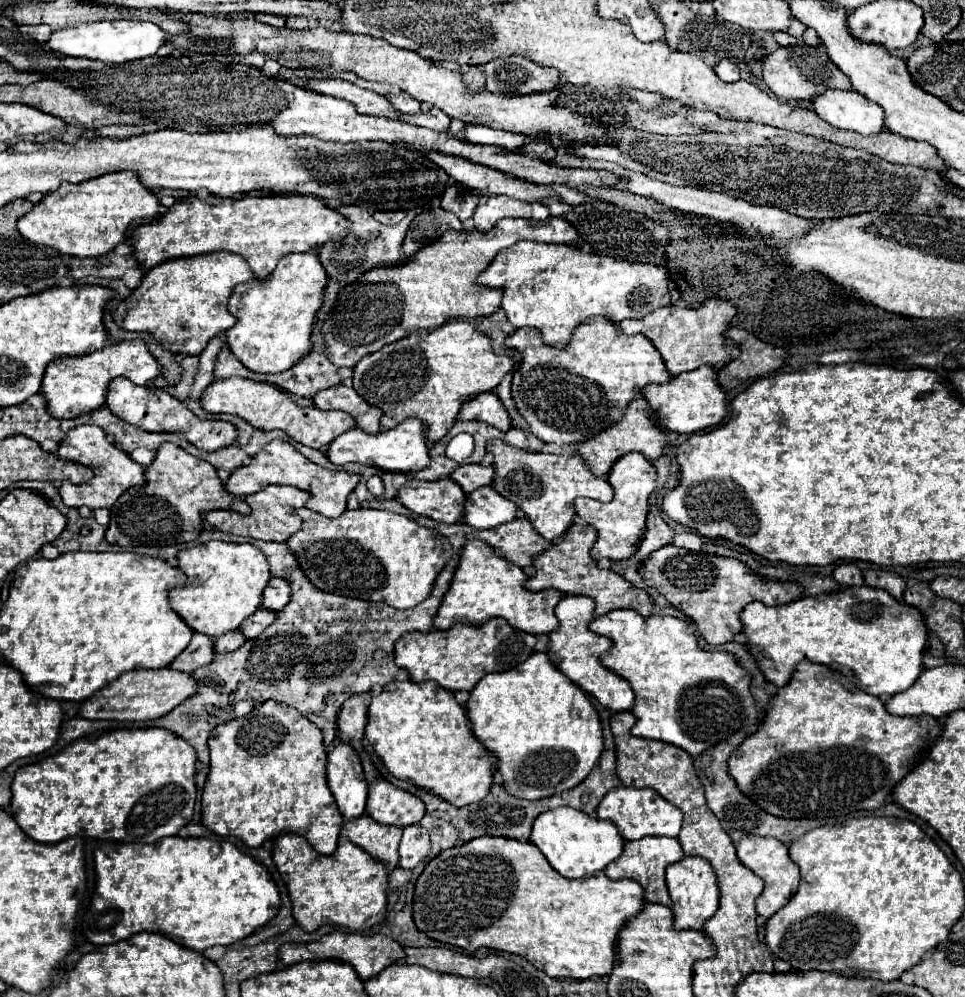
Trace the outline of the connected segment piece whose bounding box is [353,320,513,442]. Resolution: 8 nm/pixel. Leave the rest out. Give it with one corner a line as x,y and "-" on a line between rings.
453,320
433,332
411,334
367,354
355,366
353,388
369,404
383,410
383,428
395,428
407,418
419,418
427,426
427,440
437,442
455,424
463,402
495,390
509,370
513,370
513,358
497,356
489,336
477,332
471,322

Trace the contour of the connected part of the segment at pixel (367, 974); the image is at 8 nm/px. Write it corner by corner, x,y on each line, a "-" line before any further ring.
331,932
323,938
319,938
317,942
307,942
307,944
283,944
279,948
279,956
281,962
287,964
295,964
295,962
303,962
303,960
341,960
347,962
355,968
357,976
361,980
369,980
371,976
379,974
383,968
391,966
395,960
403,958
403,946
383,934
373,934
373,936
365,936
365,934
349,934
349,932

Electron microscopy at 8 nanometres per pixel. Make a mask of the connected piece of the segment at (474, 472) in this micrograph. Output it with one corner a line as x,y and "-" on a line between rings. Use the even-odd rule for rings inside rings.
461,464
453,474
451,478
463,488
465,494
471,494
473,490
477,488
483,488
483,486
491,486
493,484
493,472
495,468
493,466
481,466
481,464

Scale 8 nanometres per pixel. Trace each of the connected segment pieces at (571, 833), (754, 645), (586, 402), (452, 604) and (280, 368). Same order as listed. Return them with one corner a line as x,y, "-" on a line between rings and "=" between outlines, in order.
561,806
561,808
539,814
533,822
531,842
541,848
541,852
549,860
549,864
559,874
563,874
565,878
571,878
571,880
583,878
597,870
603,870
609,862
613,862
615,858
621,856
621,850
625,844
623,836
619,836
617,828
611,822
599,820
595,816
589,816
589,814
569,808
569,806
=
855,586
781,606
753,602
741,612
741,620
751,654
775,686
787,686
797,664
803,660
839,670
863,692
879,698
905,692
923,672
923,654
927,650
923,614
881,588
=
599,316
585,320
585,324
581,324
575,330
575,336
571,336
571,344
565,350
557,350
555,346
541,344
543,334
537,328
519,328
515,330
515,334
507,338
507,342
511,348
517,348
523,354
521,366
515,370
511,384
517,410
523,414
531,432
537,438
541,438
543,442
557,444
561,448
589,440
601,434
603,430
607,430
609,426
617,424
623,418
629,402
641,396
641,390
647,384
671,380
671,374
665,368
661,354
647,336
643,334
627,336
619,330
615,322
=
471,540
463,548
463,556
449,592
439,606
435,626
447,630
453,624
481,626
491,618
505,618
513,628
529,634
549,634
559,630
559,620
555,616
555,606
563,598
563,592
547,592
541,598
541,592
531,592
525,588
527,574
511,564
507,558
499,556
493,546
483,540
=
285,254
277,268
263,280
251,280
245,284
235,286
231,298
229,298
229,310
237,318
237,324
225,332
227,344
231,352
237,356
241,364
245,364
253,372
263,372
263,374
277,374
293,368
299,360
303,360
311,348
311,332
317,320
317,312
321,310
325,288
329,284
329,276
319,262
315,254

